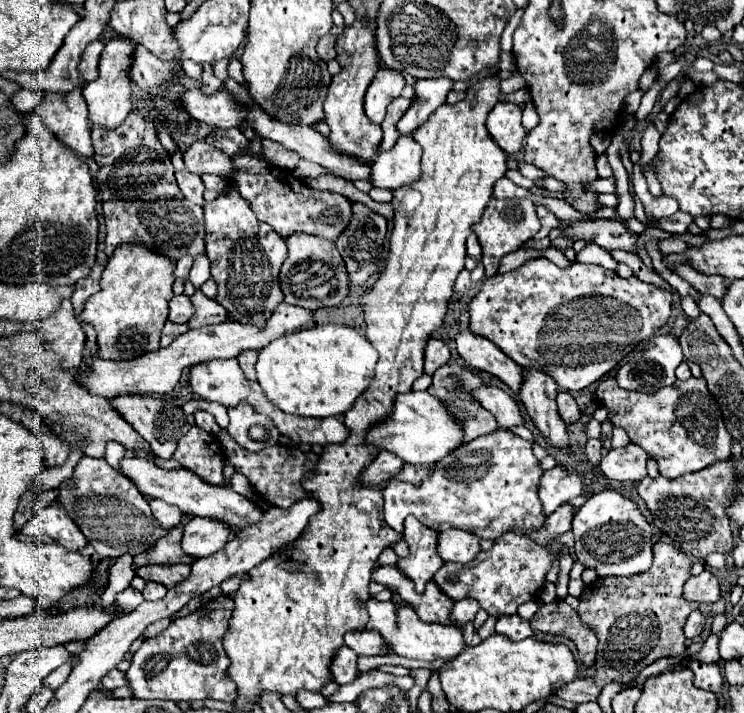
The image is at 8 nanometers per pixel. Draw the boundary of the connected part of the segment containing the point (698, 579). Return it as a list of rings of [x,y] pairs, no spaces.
[[[703,570],[699,576],[689,578],[683,588],[685,600],[691,602],[717,602],[719,594],[721,594],[719,580],[709,570]]]

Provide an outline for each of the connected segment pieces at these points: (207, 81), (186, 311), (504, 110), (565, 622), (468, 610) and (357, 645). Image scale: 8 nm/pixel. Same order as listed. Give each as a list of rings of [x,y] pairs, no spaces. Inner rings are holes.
[[[205,62],[205,64],[203,64],[203,94],[209,96],[211,92],[217,92],[221,86],[223,86],[223,82],[221,82],[219,78],[213,76],[213,72],[211,72],[211,64]]]
[[[179,294],[179,296],[173,296],[169,300],[169,320],[171,322],[187,322],[191,316],[193,316],[195,308],[191,304],[191,300],[185,296],[185,294]]]
[[[497,102],[487,116],[487,130],[507,154],[519,152],[523,148],[527,132],[521,124],[521,112],[523,108],[519,104]]]
[[[557,598],[549,604],[543,604],[531,618],[531,628],[537,632],[563,634],[571,638],[579,650],[581,662],[585,666],[593,664],[599,640],[595,632],[591,632],[591,628],[579,620],[579,614],[565,600]]]
[[[473,598],[457,600],[451,608],[451,624],[457,628],[463,628],[467,622],[475,620],[475,614],[479,610],[479,602]]]
[[[363,630],[363,632],[347,632],[345,644],[359,656],[377,656],[383,652],[383,638],[377,632]]]

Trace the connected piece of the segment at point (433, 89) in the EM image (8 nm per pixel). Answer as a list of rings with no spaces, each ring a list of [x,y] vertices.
[[[429,78],[429,80],[417,80],[415,82],[415,98],[407,114],[397,122],[397,130],[401,134],[411,134],[415,128],[419,128],[431,112],[435,112],[439,106],[445,104],[447,92],[451,90],[449,78]]]

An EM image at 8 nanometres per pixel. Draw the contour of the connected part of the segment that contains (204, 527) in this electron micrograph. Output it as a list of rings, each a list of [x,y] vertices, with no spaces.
[[[193,518],[184,526],[181,546],[193,558],[211,556],[229,540],[229,528],[215,520]]]

